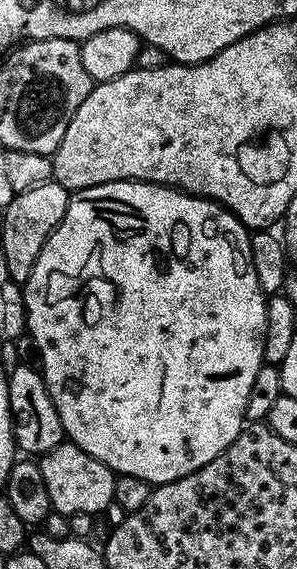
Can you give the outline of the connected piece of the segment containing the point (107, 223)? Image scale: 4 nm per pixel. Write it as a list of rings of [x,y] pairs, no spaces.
[[[110,182],[93,188],[76,190],[68,197],[65,216],[61,220],[61,224],[57,224],[57,228],[51,233],[49,240],[45,240],[45,248],[41,248],[41,256],[37,256],[37,264],[33,264],[33,272],[22,290],[23,306],[27,309],[28,331],[26,330],[26,333],[37,351],[37,358],[39,354],[40,363],[38,362],[38,365],[41,367],[49,396],[53,400],[53,408],[57,408],[57,416],[63,425],[64,435],[76,446],[89,452],[89,456],[101,460],[101,464],[105,464],[115,471],[116,475],[137,476],[137,480],[145,480],[151,483],[152,487],[164,486],[167,482],[181,480],[185,476],[205,468],[205,464],[209,464],[209,460],[213,460],[221,452],[225,452],[225,448],[229,448],[229,444],[233,444],[233,440],[237,440],[237,436],[242,432],[247,422],[247,405],[249,404],[249,392],[253,388],[253,380],[257,380],[257,372],[265,365],[263,349],[265,348],[265,332],[267,331],[268,295],[263,293],[261,280],[257,280],[257,268],[253,268],[251,234],[243,225],[243,221],[232,210],[225,209],[220,202],[214,202],[211,198],[198,198],[195,194],[187,194],[173,186],[158,186],[156,182]]]

